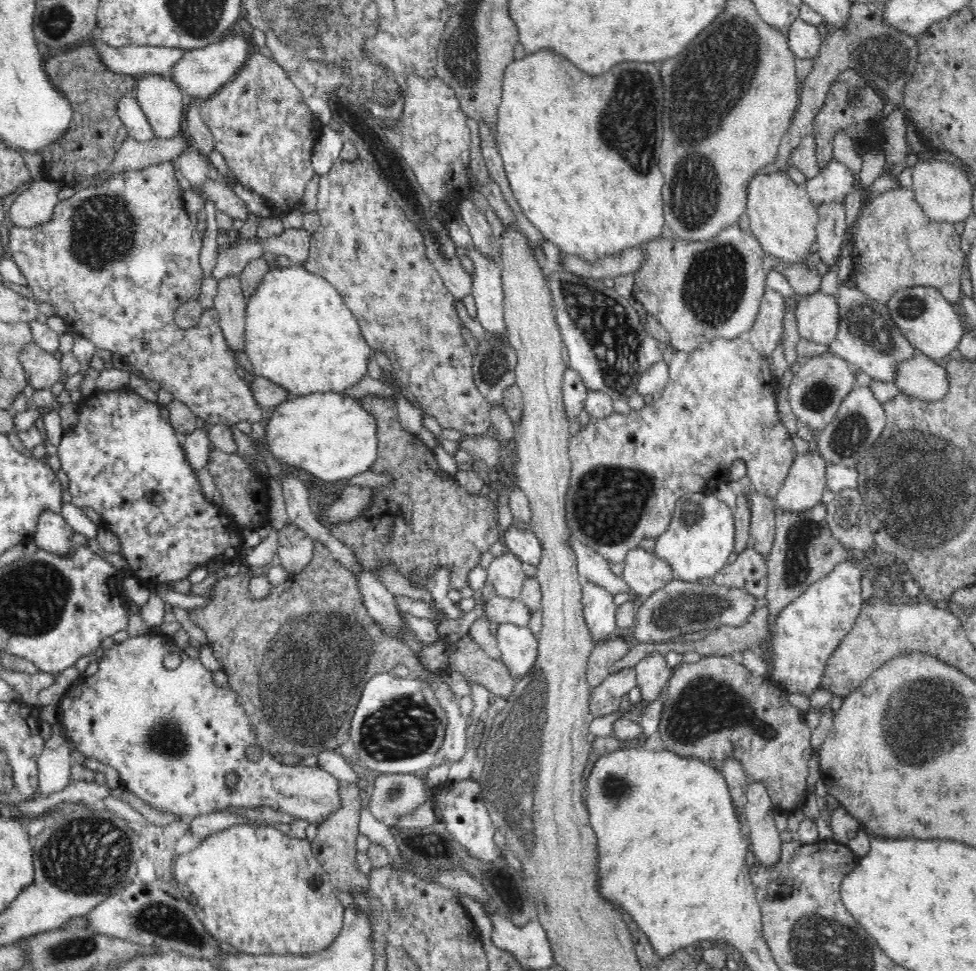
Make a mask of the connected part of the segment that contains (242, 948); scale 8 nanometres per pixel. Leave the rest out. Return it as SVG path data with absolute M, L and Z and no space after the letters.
M236 824L226 830L220 830L210 834L208 838L202 840L197 848L187 854L177 855L172 862L171 870L177 884L177 892L181 894L191 905L196 916L204 923L204 928L216 940L228 942L240 952L251 955L308 955L327 949L334 939L340 934L343 925L342 903L338 900L337 890L332 886L330 877L315 857L311 849L311 839L297 839L282 833L275 827L256 826L255 824Z

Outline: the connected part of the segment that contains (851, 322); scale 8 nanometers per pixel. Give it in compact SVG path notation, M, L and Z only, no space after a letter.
M839 283L837 300L840 312L840 325L835 339L829 344L829 350L838 358L843 358L854 368L864 371L871 379L882 382L893 382L895 368L899 362L918 356L910 342L906 342L904 334L894 324L887 305L867 297L858 287Z

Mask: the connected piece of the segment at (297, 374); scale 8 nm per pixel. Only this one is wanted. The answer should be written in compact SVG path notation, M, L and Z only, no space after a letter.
M299 265L271 268L246 301L244 346L253 372L275 382L292 397L342 393L367 374L367 360L373 356L373 352L362 336L358 319L352 315L342 295L325 278Z

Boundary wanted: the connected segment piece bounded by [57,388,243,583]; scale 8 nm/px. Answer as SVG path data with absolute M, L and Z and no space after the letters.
M129 388L114 389L113 391L97 392L89 398L84 398L78 403L77 413L79 414L78 424L63 433L57 447L61 468L64 470L64 474L68 476L71 502L81 509L86 506L93 508L102 517L102 527L118 537L121 556L126 559L128 566L136 572L136 576L143 580L161 583L185 580L196 567L207 565L218 556L223 556L225 561L240 558L243 548L241 529L232 519L228 519L222 513L222 509L218 505L206 501L198 483L197 471L190 468L189 462L185 462L185 454L183 454L180 443L181 437L171 423L166 423L162 418L157 402L148 401Z

